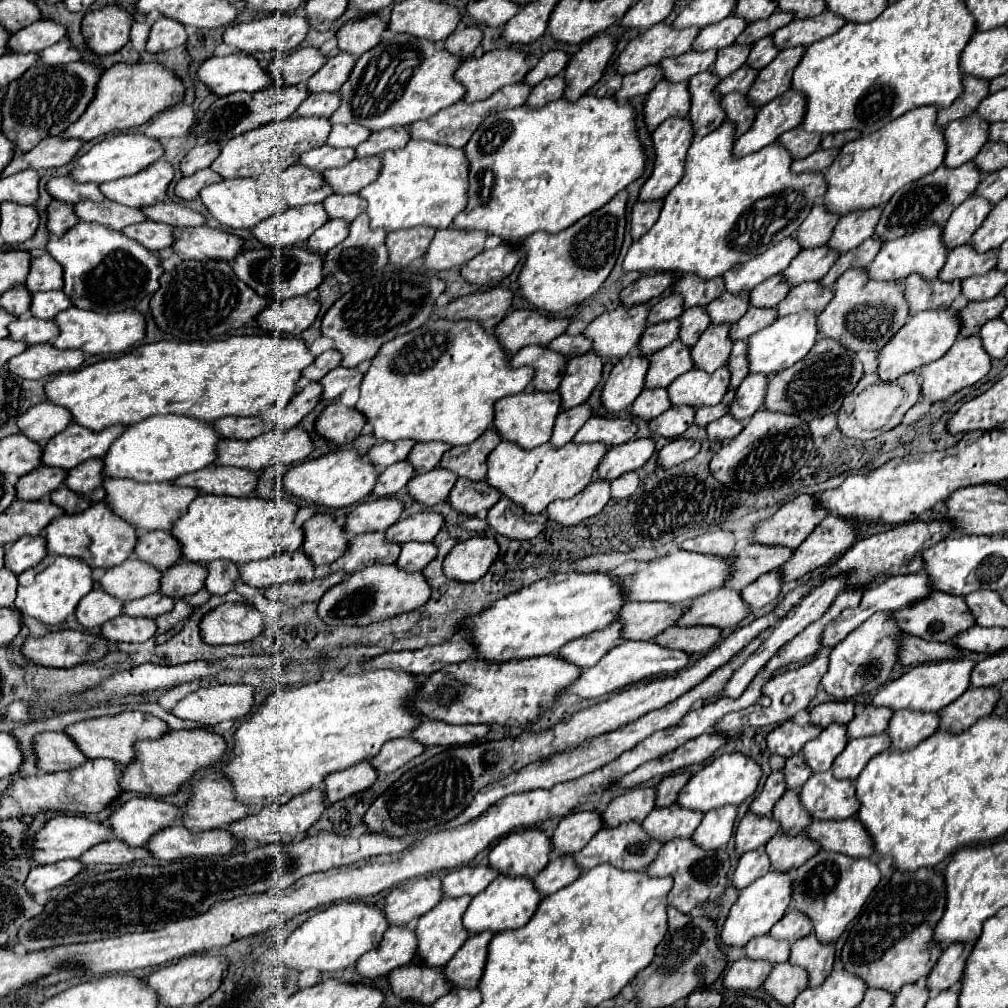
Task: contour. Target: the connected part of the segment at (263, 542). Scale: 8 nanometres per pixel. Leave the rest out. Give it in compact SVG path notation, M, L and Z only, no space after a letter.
M197 496L187 514L175 522L171 532L183 546L183 556L189 562L209 564L213 560L231 560L235 564L263 560L279 552L295 552L303 544L303 528L295 526L299 506L293 500L265 498L235 498L235 496Z

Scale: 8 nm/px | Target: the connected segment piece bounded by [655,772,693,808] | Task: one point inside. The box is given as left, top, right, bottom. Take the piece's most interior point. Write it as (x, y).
(668, 789)

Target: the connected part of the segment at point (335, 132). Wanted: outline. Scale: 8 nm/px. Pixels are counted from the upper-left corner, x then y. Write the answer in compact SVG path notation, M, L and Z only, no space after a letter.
M351 122L351 124L335 124L331 128L327 144L335 146L335 148L345 148L345 146L355 148L361 142L365 142L369 136L371 136L371 130L367 130L365 126L359 126L355 122Z

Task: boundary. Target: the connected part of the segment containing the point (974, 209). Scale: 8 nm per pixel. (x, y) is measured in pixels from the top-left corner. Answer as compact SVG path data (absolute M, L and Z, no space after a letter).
M979 196L967 198L967 202L963 202L945 224L945 232L943 232L945 246L951 250L955 246L967 244L975 234L975 230L983 224L983 218L987 218L991 210L993 204L989 200Z

